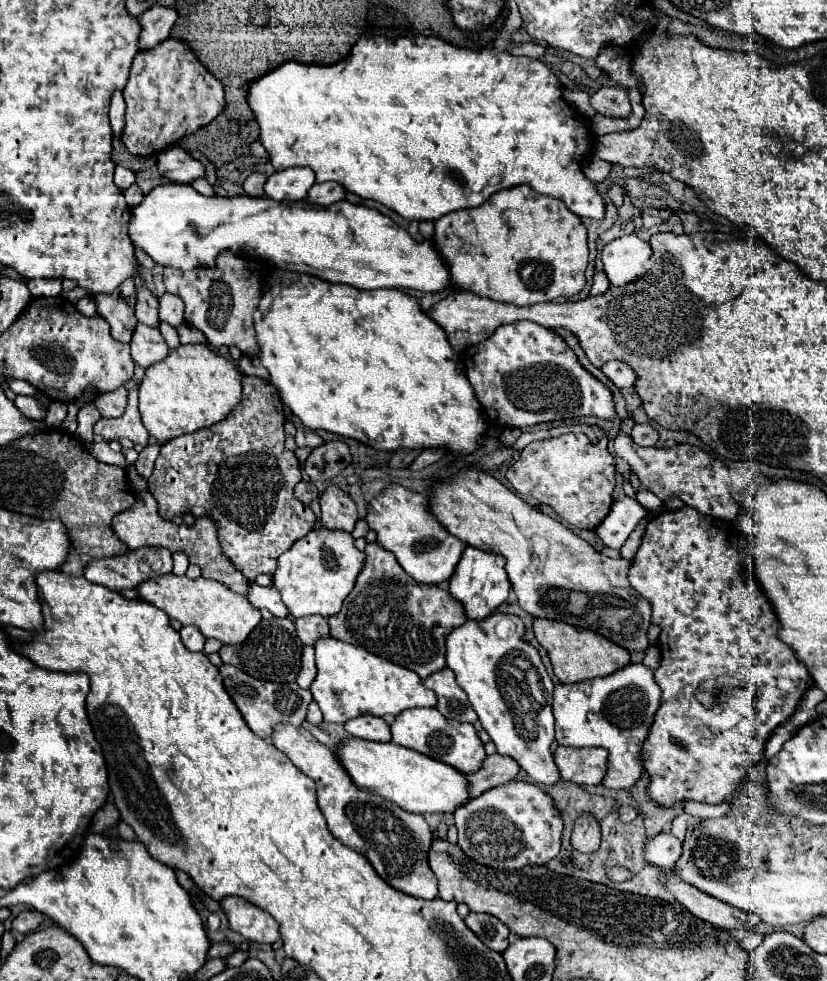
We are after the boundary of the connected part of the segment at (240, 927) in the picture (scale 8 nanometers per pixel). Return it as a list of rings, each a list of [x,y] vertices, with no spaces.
[[[223,897],[221,909],[229,919],[233,931],[255,943],[275,943],[279,939],[279,923],[263,909],[251,905],[241,897]]]

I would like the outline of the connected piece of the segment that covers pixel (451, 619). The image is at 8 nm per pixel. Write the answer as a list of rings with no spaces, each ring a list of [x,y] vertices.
[[[377,541],[365,547],[365,567],[343,609],[329,617],[331,637],[363,647],[391,663],[415,671],[421,679],[445,667],[445,637],[467,621],[465,607],[449,591],[437,585],[423,585],[409,577],[395,555]]]

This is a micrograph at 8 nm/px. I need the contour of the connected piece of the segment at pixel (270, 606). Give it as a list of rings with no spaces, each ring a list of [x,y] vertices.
[[[251,583],[247,599],[249,599],[251,605],[255,605],[257,609],[267,609],[267,611],[271,611],[275,617],[287,617],[287,615],[289,615],[287,607],[285,607],[285,603],[281,601],[281,595],[279,595],[279,591],[277,591],[275,587],[265,589],[265,587],[259,587],[259,585]]]

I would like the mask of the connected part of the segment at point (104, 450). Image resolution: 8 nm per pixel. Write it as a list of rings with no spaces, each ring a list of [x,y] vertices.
[[[101,441],[101,443],[93,443],[91,445],[91,455],[99,461],[105,461],[105,463],[113,463],[113,465],[121,465],[121,467],[129,467],[123,453],[115,453],[109,449],[109,443],[107,441]]]

